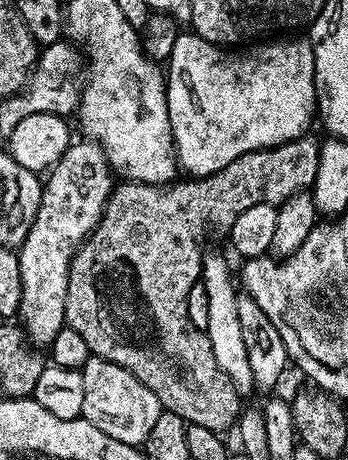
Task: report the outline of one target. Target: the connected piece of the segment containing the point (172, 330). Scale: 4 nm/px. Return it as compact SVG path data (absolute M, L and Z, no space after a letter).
M305 136L268 150L246 152L209 178L184 180L188 182L173 180L163 186L121 181L109 196L100 223L72 257L66 288L66 325L82 335L95 357L126 368L126 372L146 384L146 388L158 396L163 409L182 416L184 422L193 426L217 432L225 432L231 426L233 429L242 413L242 395L234 388L230 376L218 368L208 335L192 323L188 311L190 288L201 281L201 266L206 255L204 250L200 251L200 241L207 226L227 235L234 220L238 220L246 208L254 208L254 204L279 208L290 196L305 193L316 180L319 155L320 142Z

